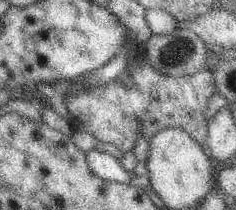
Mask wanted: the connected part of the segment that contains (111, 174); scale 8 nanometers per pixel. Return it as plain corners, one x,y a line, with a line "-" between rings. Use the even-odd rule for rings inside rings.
96,149
86,153
86,164
88,170
102,180
116,181
129,185
135,174
127,172
121,166
120,160
114,155
98,152

